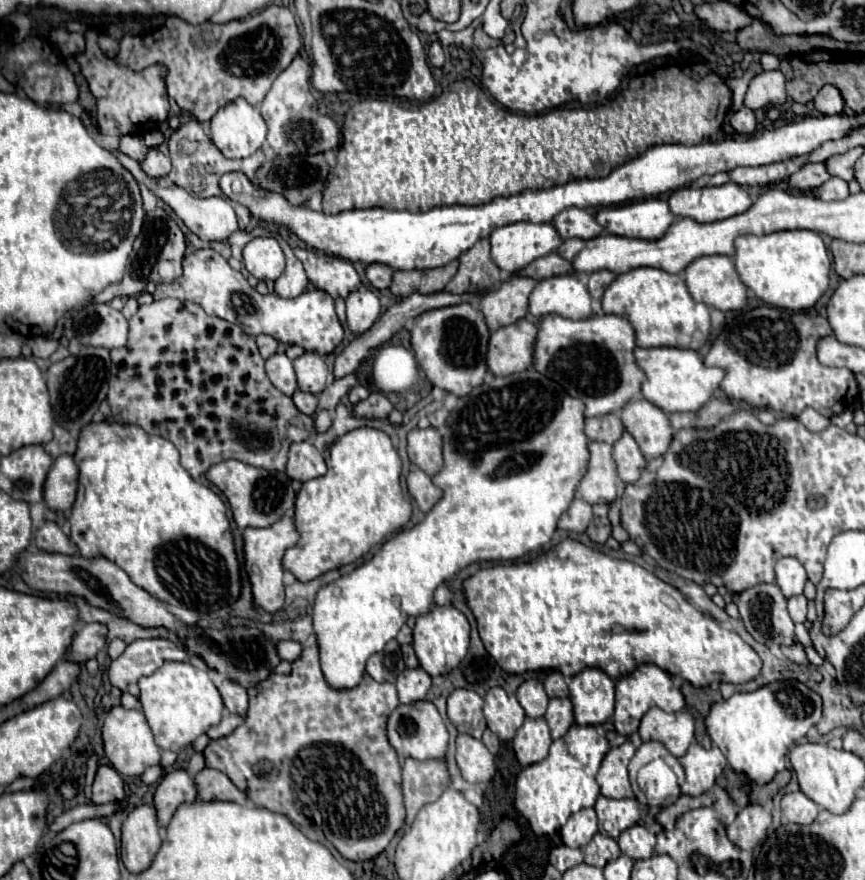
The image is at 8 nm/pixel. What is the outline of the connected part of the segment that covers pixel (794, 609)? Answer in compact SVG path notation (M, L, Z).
M801 594L801 596L793 596L789 598L789 614L793 618L793 622L805 622L807 620L807 598Z

